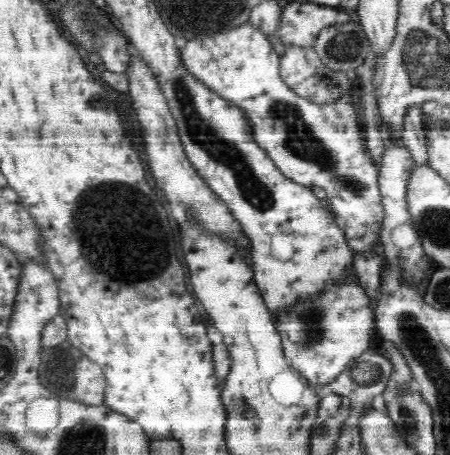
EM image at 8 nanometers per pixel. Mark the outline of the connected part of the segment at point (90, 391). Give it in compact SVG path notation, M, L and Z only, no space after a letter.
M71 342L56 344L45 348L40 364L40 381L42 385L52 391L53 395L61 398L82 401L83 404L100 405L104 400L104 373L92 362L92 359L72 345Z

